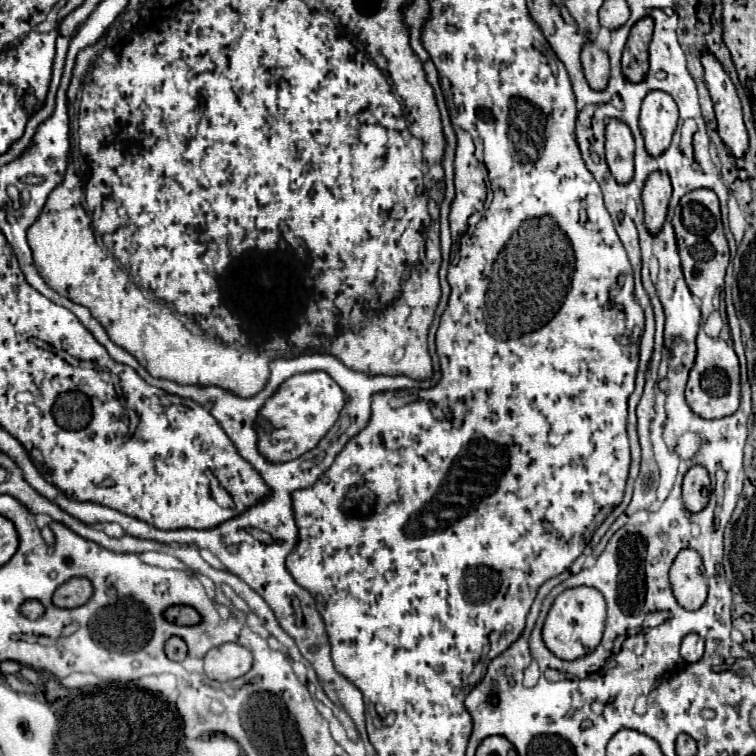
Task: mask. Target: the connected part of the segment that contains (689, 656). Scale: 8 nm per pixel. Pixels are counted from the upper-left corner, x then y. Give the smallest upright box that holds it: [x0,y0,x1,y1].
[680,634,704,662]

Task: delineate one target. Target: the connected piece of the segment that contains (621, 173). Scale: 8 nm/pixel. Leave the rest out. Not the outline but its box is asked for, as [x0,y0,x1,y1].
[606,118,634,184]

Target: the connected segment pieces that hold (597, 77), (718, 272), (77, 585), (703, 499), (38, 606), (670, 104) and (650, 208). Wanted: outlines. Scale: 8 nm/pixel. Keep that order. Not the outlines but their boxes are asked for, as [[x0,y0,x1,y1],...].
[[580,42,610,90],[674,188,730,310],[54,578,94,608],[682,466,710,514],[22,600,44,620],[640,90,678,156],[642,172,672,232]]

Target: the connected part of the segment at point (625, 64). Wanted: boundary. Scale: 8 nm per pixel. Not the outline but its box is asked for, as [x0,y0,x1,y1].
[622,16,654,82]

